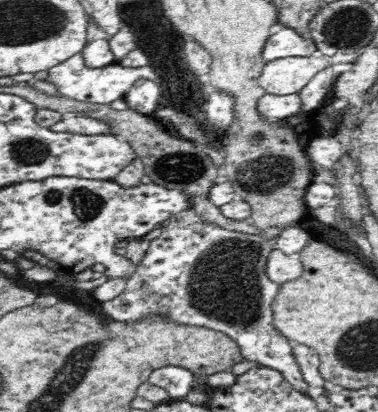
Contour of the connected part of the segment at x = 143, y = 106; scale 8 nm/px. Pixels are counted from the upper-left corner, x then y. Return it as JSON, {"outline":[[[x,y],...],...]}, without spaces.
{"outline":[[[138,79],[125,95],[128,108],[144,116],[153,117],[160,105],[161,88],[149,79]]]}

